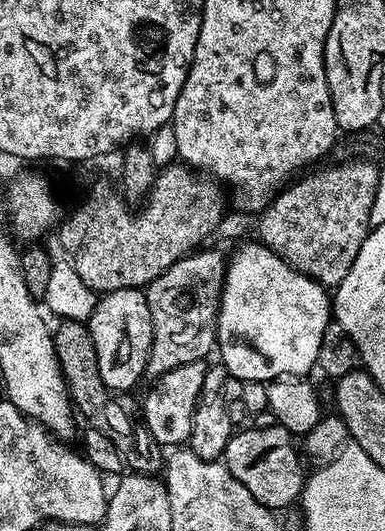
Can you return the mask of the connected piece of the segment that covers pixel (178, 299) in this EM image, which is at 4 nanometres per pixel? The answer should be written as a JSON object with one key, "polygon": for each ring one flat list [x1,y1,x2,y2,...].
{"polygon":[[201,247,180,257,163,275,159,275,144,290,151,311,151,351,147,355,145,377,156,379,175,371,183,363,205,361,217,344,217,316,221,292,225,286,226,254,217,249]]}

